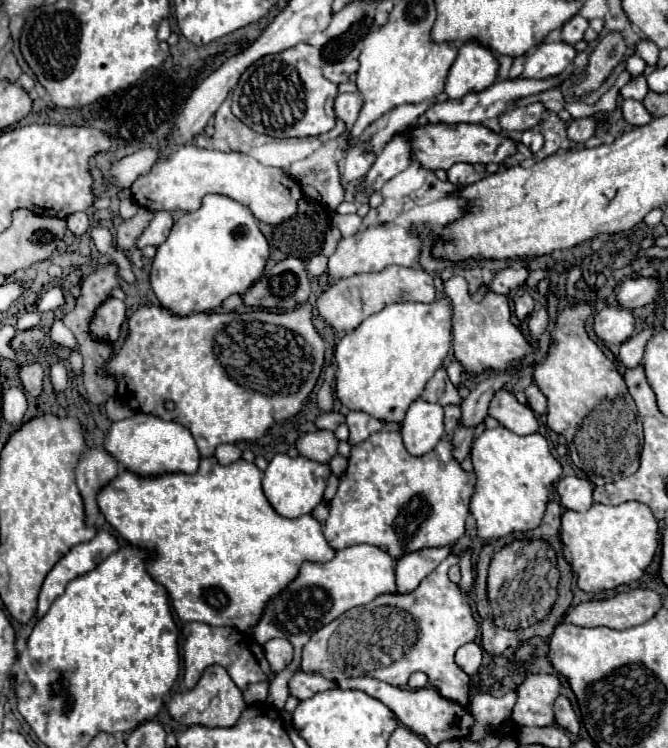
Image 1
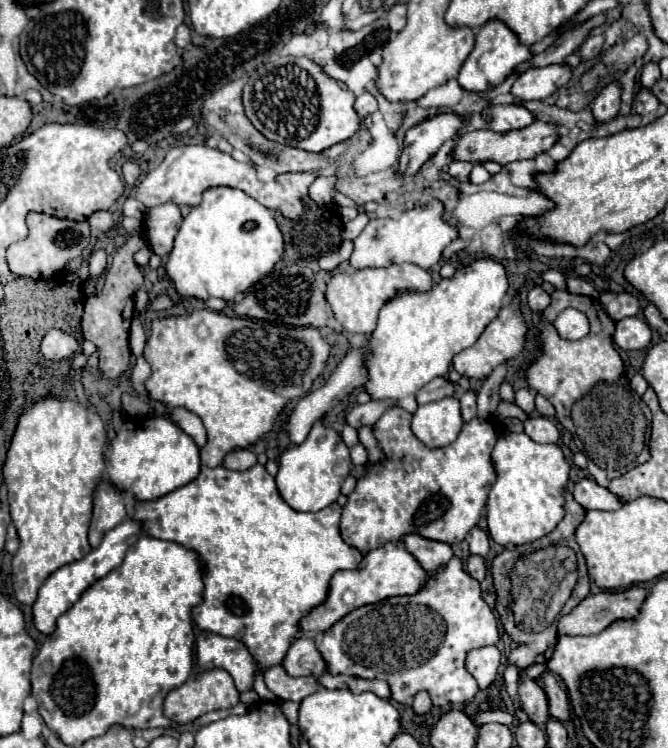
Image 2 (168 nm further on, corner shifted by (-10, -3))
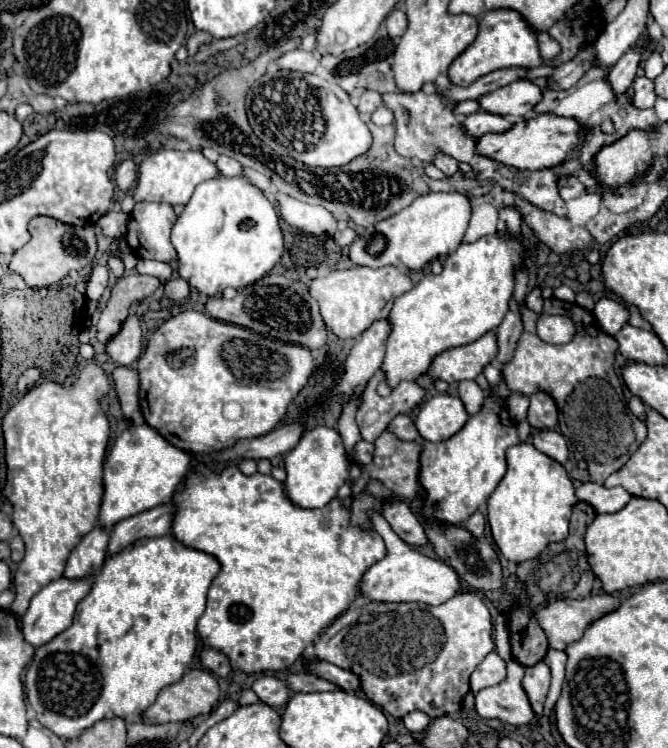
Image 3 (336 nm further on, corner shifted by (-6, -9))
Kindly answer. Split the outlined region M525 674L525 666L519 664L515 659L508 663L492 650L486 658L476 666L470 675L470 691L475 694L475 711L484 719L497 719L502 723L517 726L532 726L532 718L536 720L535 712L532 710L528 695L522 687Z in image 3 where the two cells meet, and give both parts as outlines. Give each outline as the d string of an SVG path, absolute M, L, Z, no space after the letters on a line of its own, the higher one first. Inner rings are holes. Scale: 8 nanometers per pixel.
M494 649L486 655L486 658L476 666L474 672L470 675L468 681L470 691L476 695L483 688L500 684L506 679L506 675L507 663Z
M515 659L507 663L506 679L483 688L475 695L475 711L484 719L497 719L517 726L532 726L536 720L528 695L522 687L525 666Z

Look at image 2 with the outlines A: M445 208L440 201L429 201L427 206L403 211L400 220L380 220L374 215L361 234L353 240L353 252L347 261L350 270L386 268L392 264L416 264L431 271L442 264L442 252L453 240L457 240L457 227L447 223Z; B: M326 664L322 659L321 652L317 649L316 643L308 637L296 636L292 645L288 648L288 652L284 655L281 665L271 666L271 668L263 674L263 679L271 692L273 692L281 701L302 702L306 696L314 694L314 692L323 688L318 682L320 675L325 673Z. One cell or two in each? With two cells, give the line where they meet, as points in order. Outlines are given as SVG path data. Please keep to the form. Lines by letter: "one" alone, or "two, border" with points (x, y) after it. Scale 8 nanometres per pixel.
A: one
B: two, border (282, 665), (283, 669), (292, 676), (315, 675), (318, 677)

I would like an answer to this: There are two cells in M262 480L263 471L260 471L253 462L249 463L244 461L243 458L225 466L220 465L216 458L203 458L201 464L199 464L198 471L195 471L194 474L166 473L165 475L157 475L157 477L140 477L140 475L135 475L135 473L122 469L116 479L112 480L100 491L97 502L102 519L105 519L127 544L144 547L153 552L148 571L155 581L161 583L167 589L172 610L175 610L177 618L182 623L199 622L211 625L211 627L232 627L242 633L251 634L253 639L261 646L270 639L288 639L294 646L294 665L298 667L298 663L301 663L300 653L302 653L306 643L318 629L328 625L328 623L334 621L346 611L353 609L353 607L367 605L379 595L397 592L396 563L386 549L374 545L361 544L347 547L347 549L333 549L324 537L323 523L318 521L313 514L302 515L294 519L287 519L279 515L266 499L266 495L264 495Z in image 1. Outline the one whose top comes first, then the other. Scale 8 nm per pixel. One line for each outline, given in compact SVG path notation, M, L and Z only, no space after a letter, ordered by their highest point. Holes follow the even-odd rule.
M203 458L194 474L166 473L157 477L140 477L122 469L116 479L100 491L97 502L102 519L127 544L153 552L148 571L167 589L172 610L182 623L226 626L251 634L269 601L290 586L304 563L326 563L336 554L324 537L323 523L313 514L294 519L279 515L264 495L262 480L263 471L243 458L225 466L220 465L216 458Z
M368 544L336 550L334 559L326 563L304 563L290 586L269 601L251 636L261 646L270 639L290 640L295 650L294 665L298 667L300 653L318 629L353 607L367 605L379 595L397 592L395 568L395 559L386 549Z

